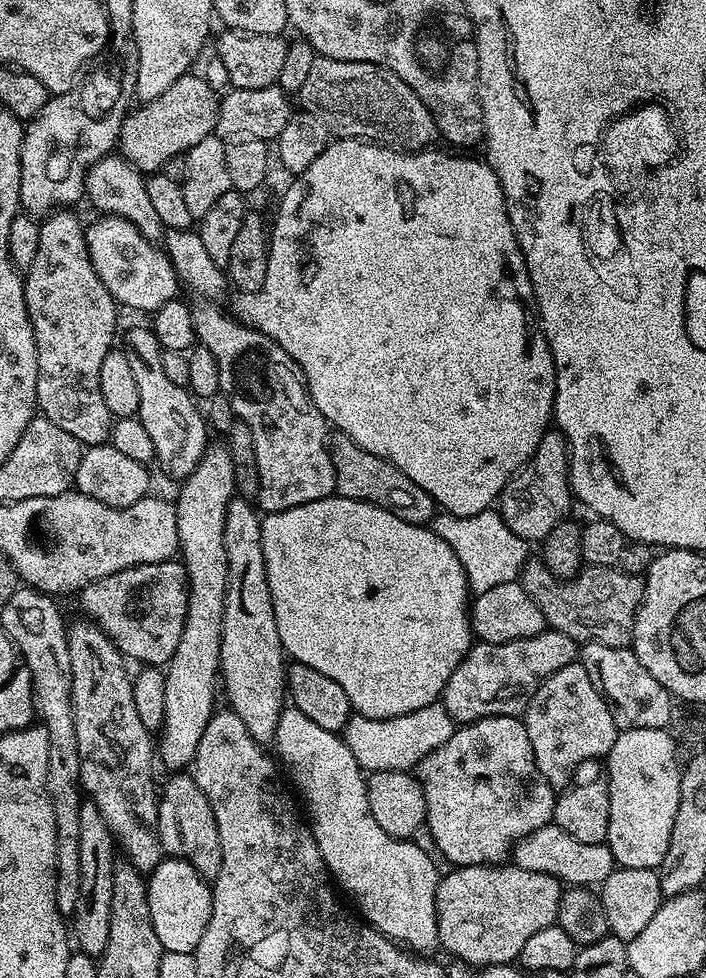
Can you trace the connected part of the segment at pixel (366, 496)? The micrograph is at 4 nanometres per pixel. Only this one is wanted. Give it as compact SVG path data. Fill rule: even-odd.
M336 432L330 440L332 465L336 475L335 495L345 496L358 502L377 504L380 508L390 508L398 518L411 524L427 525L438 512L438 505L418 482L410 482L402 470L398 470L389 460L378 458L362 446L358 446L344 432Z

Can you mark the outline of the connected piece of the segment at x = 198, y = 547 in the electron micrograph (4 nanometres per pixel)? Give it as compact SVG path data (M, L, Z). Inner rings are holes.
M209 446L204 452L204 457L198 462L197 468L192 474L186 477L179 485L180 493L174 497L176 505L176 517L178 518L178 538L180 546L178 549L179 559L184 568L188 571L188 609L186 610L186 622L182 626L182 638L178 638L178 650L174 650L171 660L166 665L166 675L164 678L164 693L166 694L166 706L164 707L164 725L160 727L158 733L158 760L165 764L168 770L184 770L191 765L193 758L198 750L198 742L202 742L202 734L206 734L206 726L210 718L214 715L216 704L216 692L218 696L218 681L220 680L220 647L222 646L222 626L224 625L224 603L226 602L226 582L228 581L228 567L226 566L226 546L224 545L224 531L226 525L227 506L237 495L236 475L234 474L234 462L228 453L227 447Z

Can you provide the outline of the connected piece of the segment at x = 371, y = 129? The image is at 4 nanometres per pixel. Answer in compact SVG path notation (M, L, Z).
M319 55L298 93L303 111L322 120L337 139L357 139L403 151L423 151L438 138L436 119L402 78L380 64L330 59Z

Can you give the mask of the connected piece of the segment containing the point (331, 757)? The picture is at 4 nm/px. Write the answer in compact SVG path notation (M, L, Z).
M288 706L280 714L274 747L286 776L288 771L287 779L296 783L301 796L299 799L302 804L304 799L308 807L306 820L312 829L312 837L318 842L318 850L331 879L352 895L353 902L360 907L359 915L382 935L389 936L413 953L432 954L432 951L437 951L440 939L436 917L436 888L440 885L441 873L436 872L436 864L431 860L433 857L419 849L412 840L394 838L386 834L378 822L374 822L374 814L370 814L370 802L366 798L368 782L365 773L358 766L354 754L350 754L350 746L346 746L343 735L322 730L322 726L306 718L302 710Z

